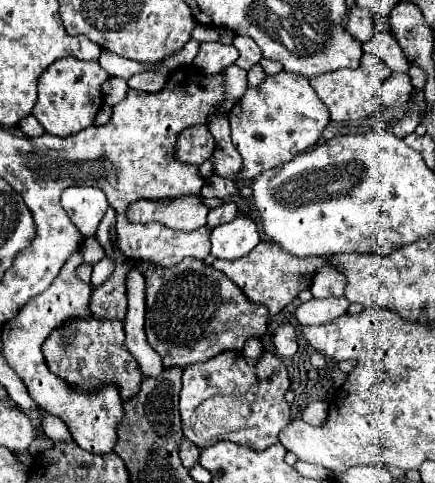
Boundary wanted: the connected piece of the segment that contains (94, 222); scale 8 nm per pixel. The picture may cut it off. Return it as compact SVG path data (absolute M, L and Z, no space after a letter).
M68 187L62 191L62 207L84 237L94 237L108 199L98 187Z

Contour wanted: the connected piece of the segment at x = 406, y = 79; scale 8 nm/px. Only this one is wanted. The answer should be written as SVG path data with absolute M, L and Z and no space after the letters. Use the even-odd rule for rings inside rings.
M392 73L386 83L380 89L380 99L384 105L388 107L400 107L404 101L408 101L408 97L412 95L414 87L410 83L410 75L408 73Z

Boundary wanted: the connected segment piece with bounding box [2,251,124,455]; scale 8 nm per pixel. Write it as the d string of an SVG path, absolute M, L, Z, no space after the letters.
M76 251L66 265L62 267L60 275L54 279L54 283L44 291L42 295L36 295L30 299L14 319L4 323L2 327L2 347L4 347L4 359L8 359L8 365L16 375L24 381L28 393L32 399L44 407L50 415L60 417L70 433L72 439L88 453L98 453L104 455L116 447L116 427L120 425L120 419L124 417L124 401L120 397L120 389L112 383L102 383L96 391L80 391L66 383L64 379L58 379L54 375L44 359L42 345L48 339L48 335L64 325L68 319L88 319L92 317L90 311L90 297L92 297L92 287L82 283L74 269L82 263L82 255Z

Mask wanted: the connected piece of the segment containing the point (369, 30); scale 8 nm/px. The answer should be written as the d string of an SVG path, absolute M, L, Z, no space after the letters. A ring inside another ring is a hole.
M354 7L350 11L350 21L348 21L348 31L360 39L362 43L364 41L370 41L374 35L376 35L376 27L374 27L374 17L368 9L364 7Z

